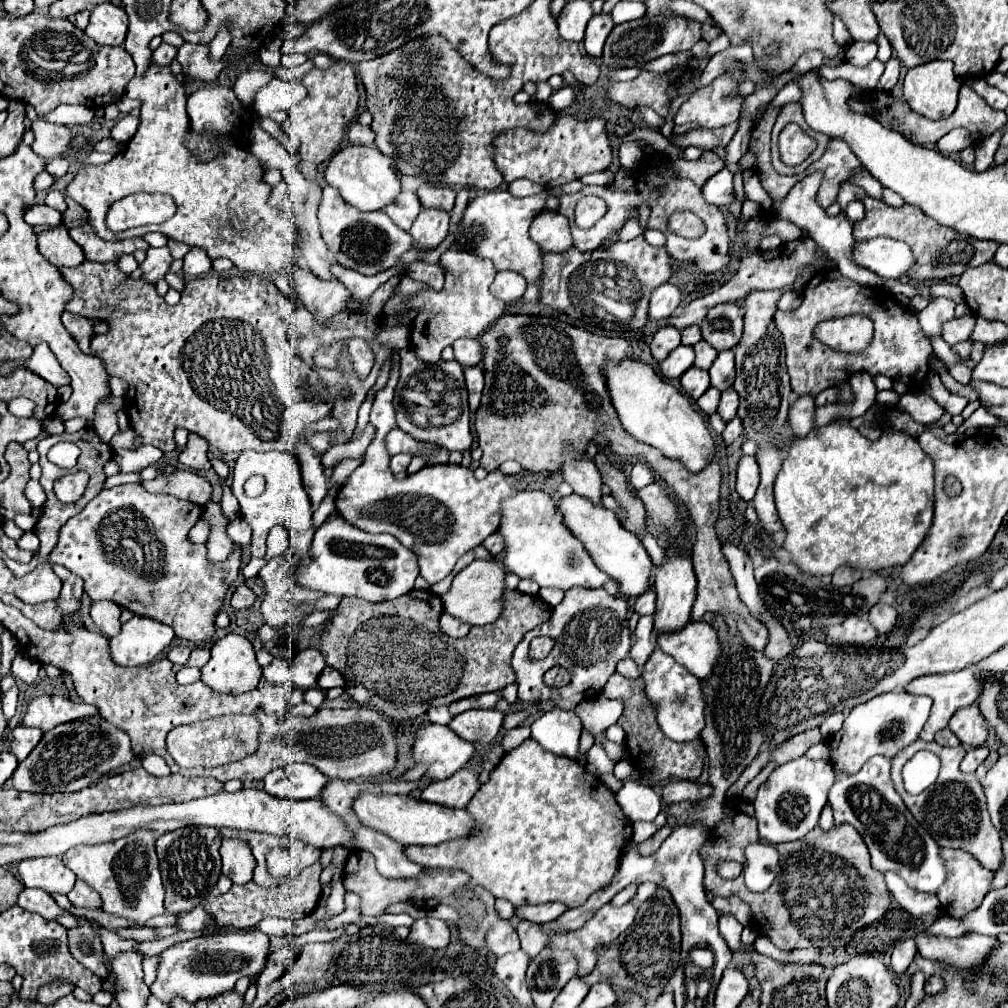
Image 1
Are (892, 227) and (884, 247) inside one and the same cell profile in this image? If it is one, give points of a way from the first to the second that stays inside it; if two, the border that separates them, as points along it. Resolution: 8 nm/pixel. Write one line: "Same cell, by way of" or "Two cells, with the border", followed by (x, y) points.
Two cells, with the border (856, 241), (862, 242), (863, 240), (884, 236), (908, 244), (911, 252), (915, 255), (915, 263), (909, 270), (908, 277)

